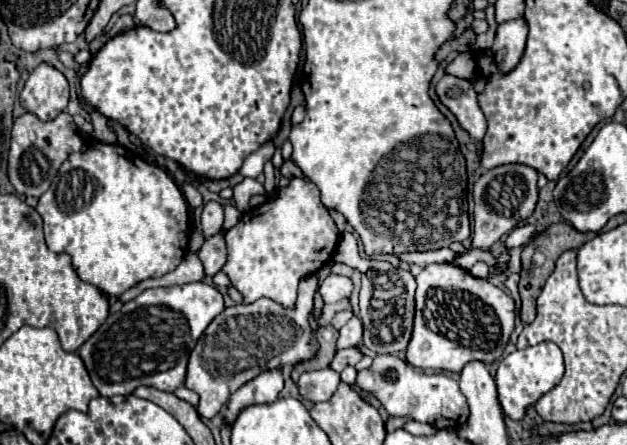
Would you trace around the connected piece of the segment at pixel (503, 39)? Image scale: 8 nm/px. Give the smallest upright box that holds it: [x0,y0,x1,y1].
[492,18,528,74]

